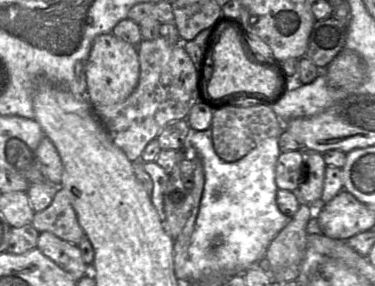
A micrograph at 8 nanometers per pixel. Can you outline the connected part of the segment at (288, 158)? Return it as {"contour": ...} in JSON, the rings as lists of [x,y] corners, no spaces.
{"contour":[[[305,151],[282,152],[276,163],[275,182],[279,189],[296,191],[304,182]]]}

